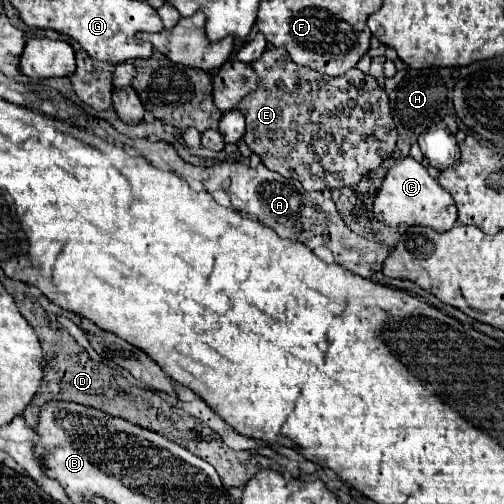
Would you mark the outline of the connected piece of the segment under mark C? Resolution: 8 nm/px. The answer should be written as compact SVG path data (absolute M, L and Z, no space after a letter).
M406 156L388 170L374 200L374 218L386 226L420 224L436 232L446 232L456 224L456 206L450 192L446 192L420 162L416 162L412 156Z

